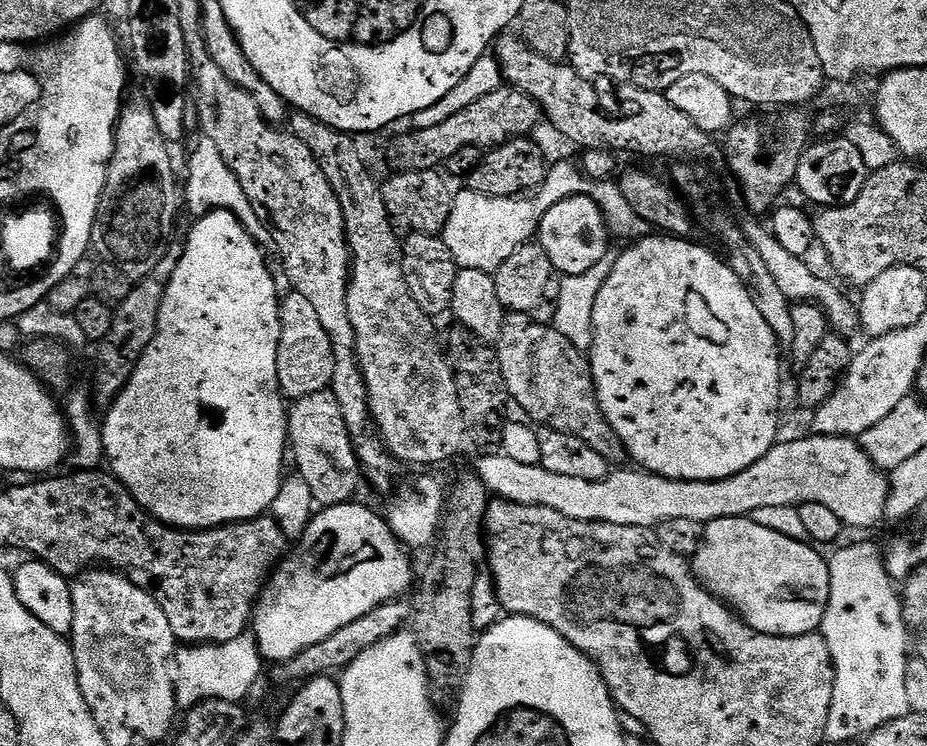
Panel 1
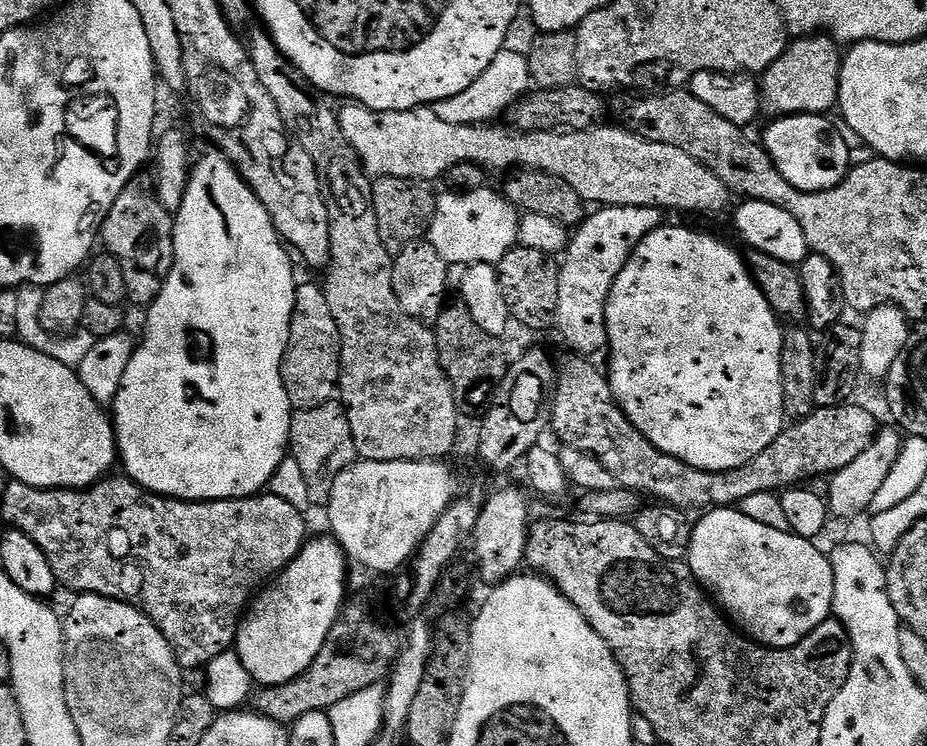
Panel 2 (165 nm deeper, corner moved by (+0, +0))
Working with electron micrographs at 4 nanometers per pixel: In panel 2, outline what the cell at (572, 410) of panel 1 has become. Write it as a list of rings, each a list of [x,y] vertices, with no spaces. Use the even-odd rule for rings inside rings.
[[[572,358],[568,360],[558,372],[558,383],[556,391],[552,394],[552,419],[550,421],[551,431],[556,431],[559,442],[565,448],[582,450],[582,454],[590,454],[614,474],[617,485],[621,489],[627,490],[633,494],[645,492],[652,496],[653,501],[663,502],[671,507],[681,510],[688,508],[700,508],[699,510],[711,510],[714,508],[731,508],[738,506],[744,498],[759,492],[779,493],[781,490],[799,485],[801,482],[812,482],[815,476],[831,477],[833,472],[842,470],[874,442],[878,431],[876,416],[872,412],[867,412],[864,408],[859,408],[856,402],[830,406],[829,408],[817,408],[816,411],[808,415],[805,420],[798,420],[789,423],[783,432],[762,450],[750,462],[738,466],[734,470],[725,472],[711,472],[710,470],[698,470],[694,466],[686,466],[678,458],[670,454],[662,454],[653,446],[641,432],[634,427],[626,418],[626,414],[618,406],[614,398],[612,388],[608,384],[607,375],[600,372],[592,365],[593,361],[588,358]]]

